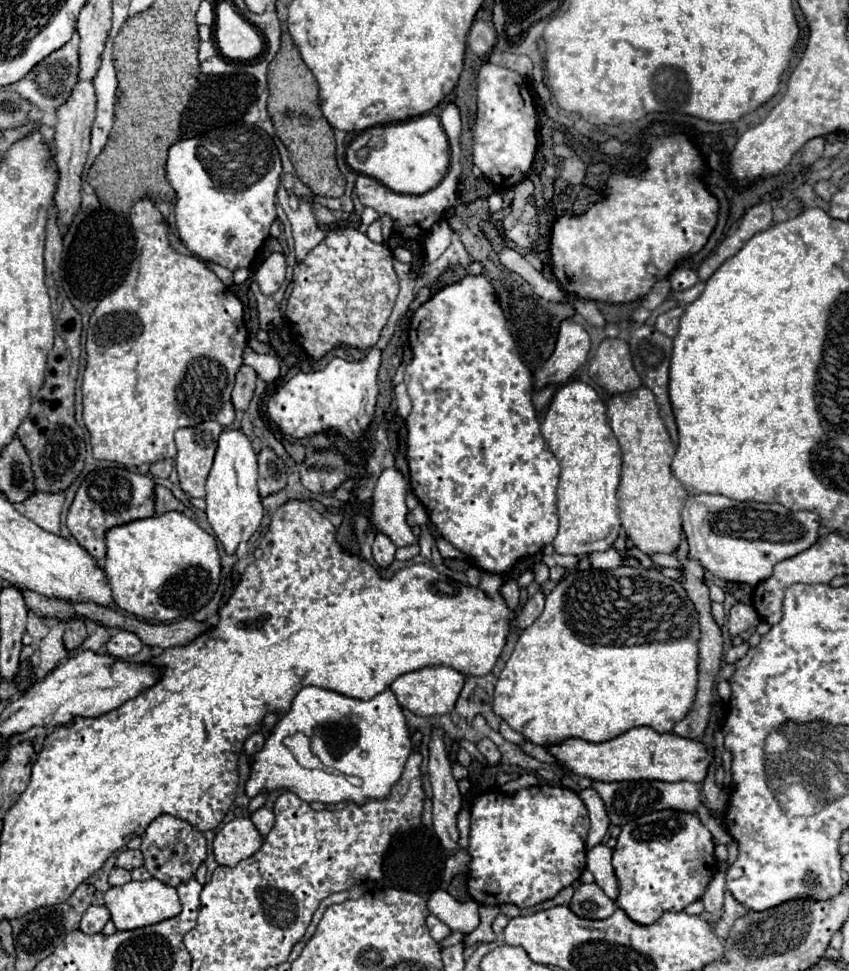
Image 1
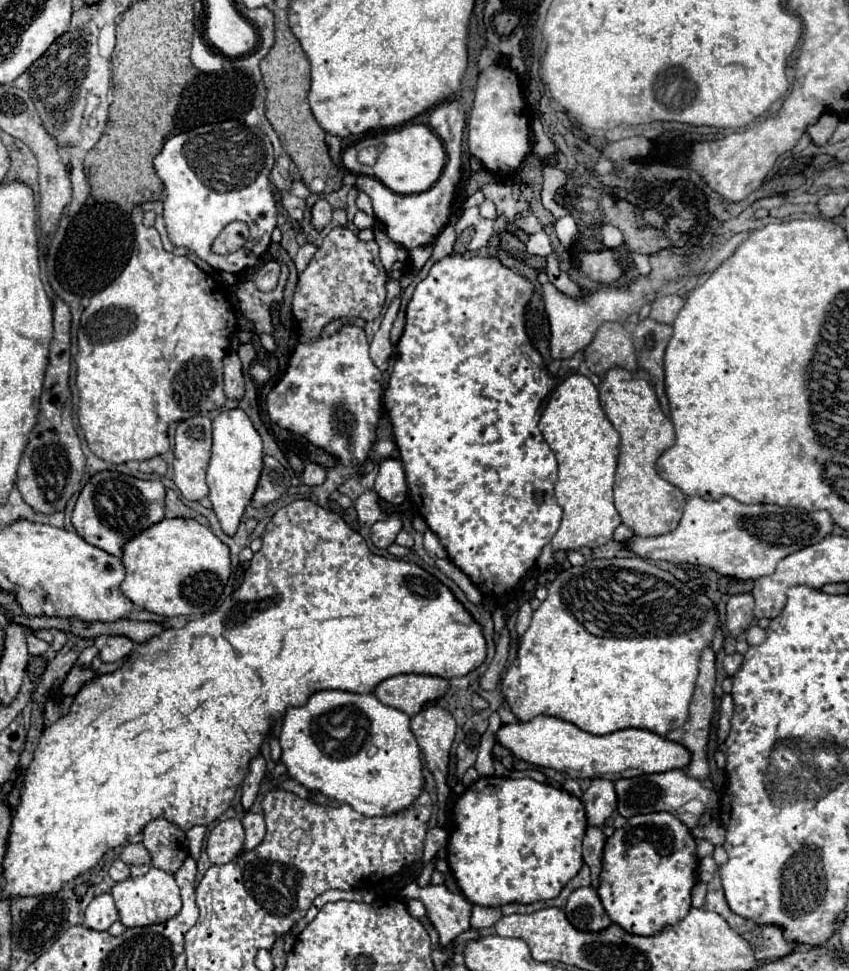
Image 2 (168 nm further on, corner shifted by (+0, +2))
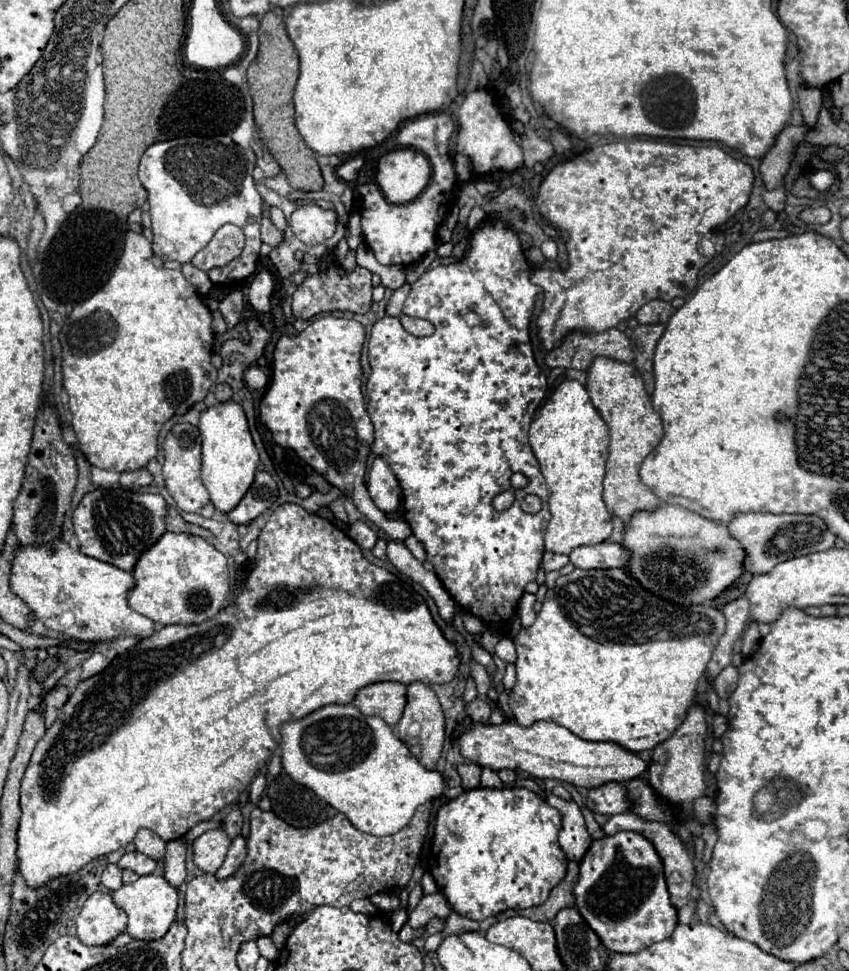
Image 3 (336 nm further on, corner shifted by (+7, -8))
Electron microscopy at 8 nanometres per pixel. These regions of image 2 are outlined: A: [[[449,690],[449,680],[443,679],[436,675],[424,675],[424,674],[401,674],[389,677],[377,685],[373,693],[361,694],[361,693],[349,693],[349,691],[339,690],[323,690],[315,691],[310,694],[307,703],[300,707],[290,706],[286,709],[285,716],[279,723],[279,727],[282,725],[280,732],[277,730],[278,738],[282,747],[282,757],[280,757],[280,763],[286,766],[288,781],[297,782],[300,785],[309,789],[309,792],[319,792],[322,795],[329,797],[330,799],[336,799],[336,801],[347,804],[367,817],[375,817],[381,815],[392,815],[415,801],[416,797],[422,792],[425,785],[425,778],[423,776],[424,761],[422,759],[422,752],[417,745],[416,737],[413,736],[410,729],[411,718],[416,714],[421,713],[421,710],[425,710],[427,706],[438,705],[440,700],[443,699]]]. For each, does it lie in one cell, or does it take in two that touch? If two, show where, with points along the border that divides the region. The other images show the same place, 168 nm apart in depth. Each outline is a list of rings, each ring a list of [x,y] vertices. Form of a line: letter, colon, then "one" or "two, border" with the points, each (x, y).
A: two, border (374, 692), (382, 702), (399, 708), (410, 718)

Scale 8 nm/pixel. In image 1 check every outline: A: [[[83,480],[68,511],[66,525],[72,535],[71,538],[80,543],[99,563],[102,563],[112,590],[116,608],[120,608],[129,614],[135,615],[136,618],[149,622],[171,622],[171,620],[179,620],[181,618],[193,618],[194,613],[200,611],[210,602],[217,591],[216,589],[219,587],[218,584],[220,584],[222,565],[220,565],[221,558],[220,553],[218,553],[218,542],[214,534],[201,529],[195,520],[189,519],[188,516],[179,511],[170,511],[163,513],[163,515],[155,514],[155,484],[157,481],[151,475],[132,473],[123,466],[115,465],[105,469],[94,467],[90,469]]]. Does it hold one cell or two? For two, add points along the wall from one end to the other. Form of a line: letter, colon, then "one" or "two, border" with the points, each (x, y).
A: two, border (155, 514), (110, 528), (104, 536), (106, 551), (105, 559), (102, 563)

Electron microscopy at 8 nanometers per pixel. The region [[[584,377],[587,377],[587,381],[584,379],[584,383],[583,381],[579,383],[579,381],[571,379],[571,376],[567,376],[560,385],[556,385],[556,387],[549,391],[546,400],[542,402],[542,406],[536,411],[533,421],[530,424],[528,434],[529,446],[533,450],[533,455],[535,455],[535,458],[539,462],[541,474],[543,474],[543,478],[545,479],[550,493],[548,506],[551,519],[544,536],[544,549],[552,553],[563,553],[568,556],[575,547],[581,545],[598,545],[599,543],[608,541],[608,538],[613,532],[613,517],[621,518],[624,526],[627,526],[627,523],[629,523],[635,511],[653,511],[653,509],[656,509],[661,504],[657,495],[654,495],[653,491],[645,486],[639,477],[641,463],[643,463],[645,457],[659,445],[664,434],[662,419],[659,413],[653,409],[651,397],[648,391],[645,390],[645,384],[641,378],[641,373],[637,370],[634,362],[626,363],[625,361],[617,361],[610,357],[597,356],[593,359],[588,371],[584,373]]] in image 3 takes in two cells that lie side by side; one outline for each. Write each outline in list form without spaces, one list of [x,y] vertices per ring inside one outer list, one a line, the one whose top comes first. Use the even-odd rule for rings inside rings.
[[[597,356],[593,359],[588,371],[584,373],[584,377],[587,377],[587,381],[584,379],[584,387],[589,393],[589,398],[609,428],[609,455],[603,479],[603,501],[612,516],[621,518],[624,526],[627,526],[635,511],[653,511],[661,504],[657,495],[654,495],[653,491],[641,481],[639,471],[645,457],[659,445],[663,438],[662,419],[659,413],[653,409],[650,394],[645,390],[641,373],[637,370],[634,362],[626,363],[610,357]]]
[[[567,376],[549,391],[530,424],[528,441],[550,493],[551,519],[544,536],[544,549],[569,556],[575,547],[608,541],[613,532],[613,516],[603,501],[602,491],[609,455],[609,428],[591,402],[583,381],[579,383]]]

